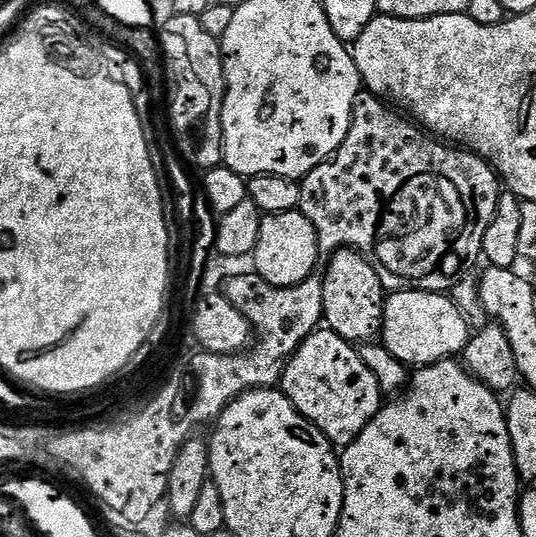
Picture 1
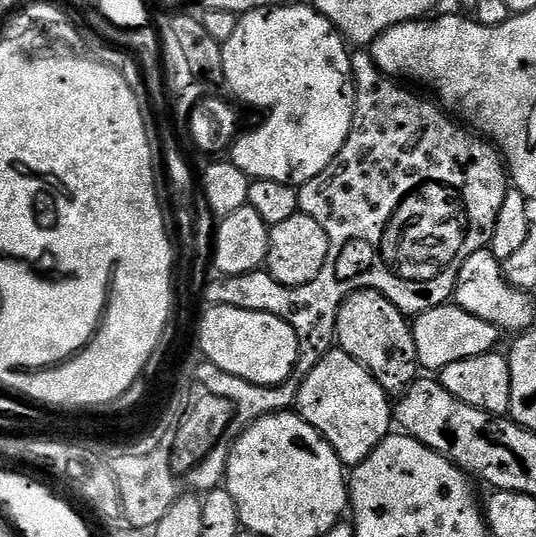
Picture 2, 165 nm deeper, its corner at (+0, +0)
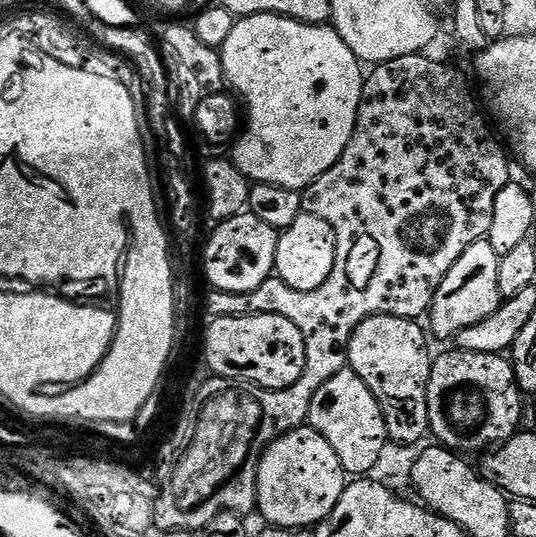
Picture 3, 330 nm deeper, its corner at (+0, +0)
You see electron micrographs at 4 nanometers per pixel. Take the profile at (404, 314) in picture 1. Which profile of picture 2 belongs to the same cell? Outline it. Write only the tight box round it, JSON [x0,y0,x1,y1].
[412,302,502,370]

